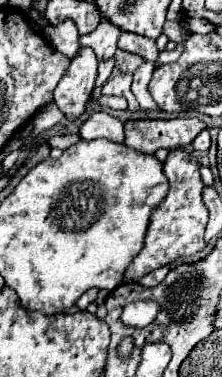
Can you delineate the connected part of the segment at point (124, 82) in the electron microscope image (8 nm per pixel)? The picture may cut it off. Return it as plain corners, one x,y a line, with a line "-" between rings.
117,74
109,78
109,82
101,88
103,94
113,94
113,96
123,96
129,102
131,110
137,110
139,104
131,92
131,74

